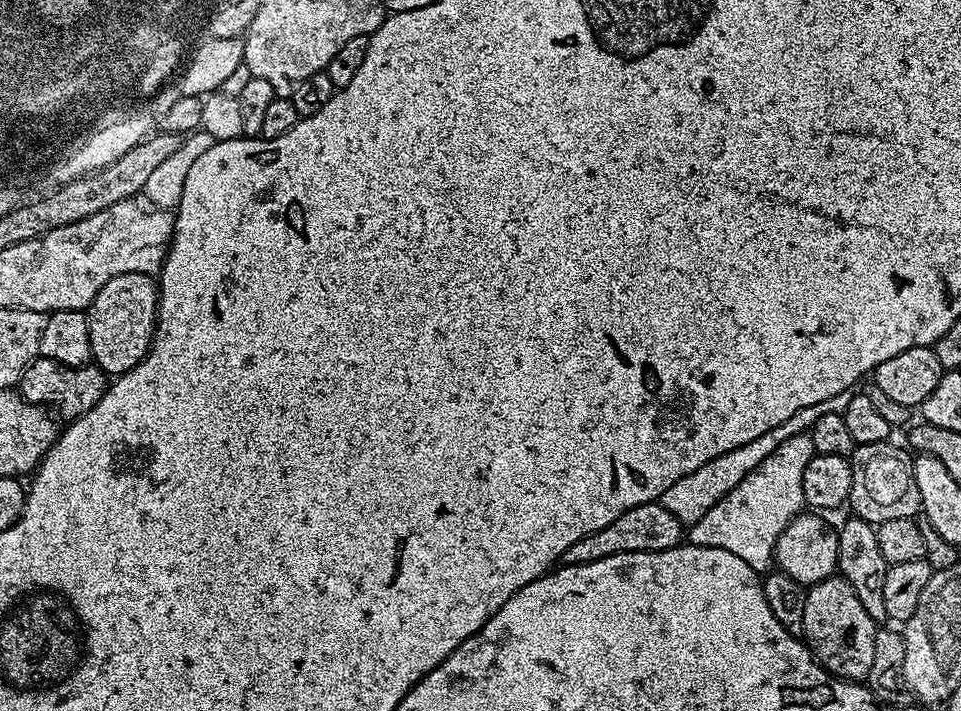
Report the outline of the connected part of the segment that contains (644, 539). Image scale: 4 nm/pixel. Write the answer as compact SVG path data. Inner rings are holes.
M653 502L634 506L634 510L626 510L614 522L610 522L610 526L574 542L574 546L566 550L563 563L585 564L627 552L661 552L667 548L677 547L685 532L685 525L674 514L670 514L670 510L666 510L663 503Z

